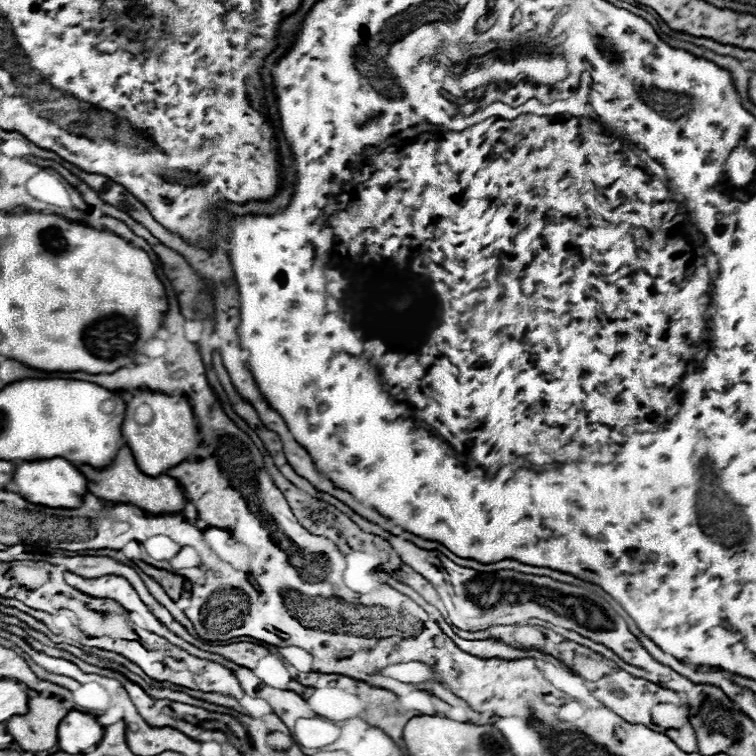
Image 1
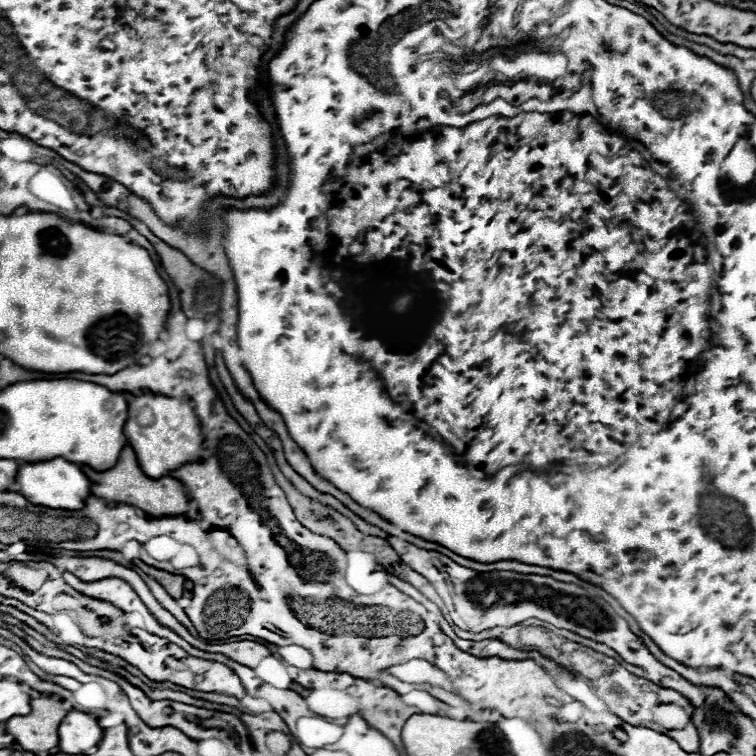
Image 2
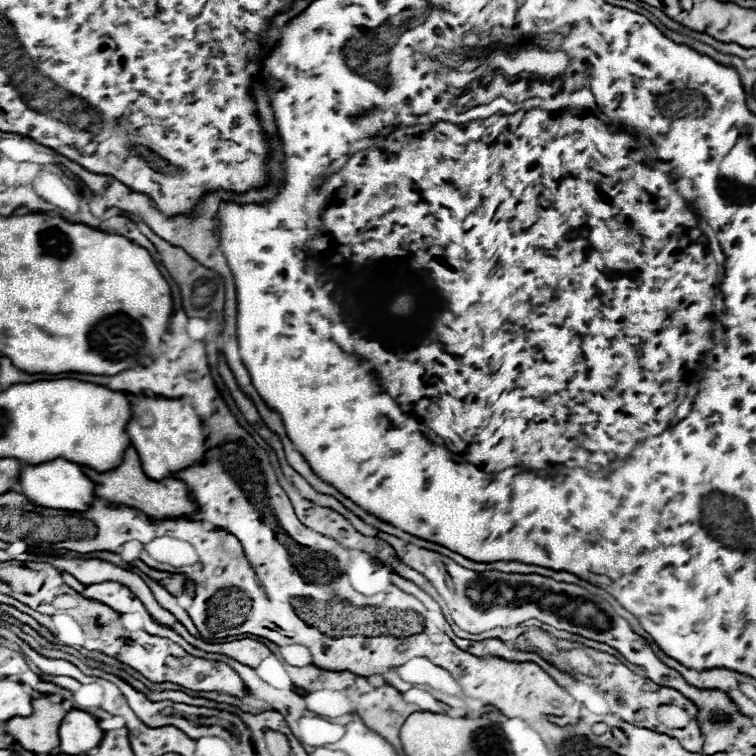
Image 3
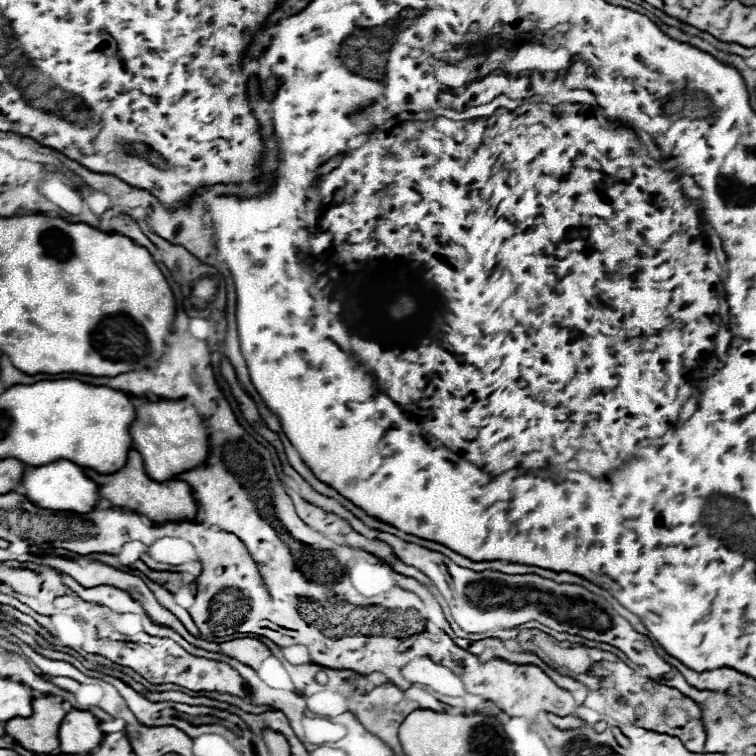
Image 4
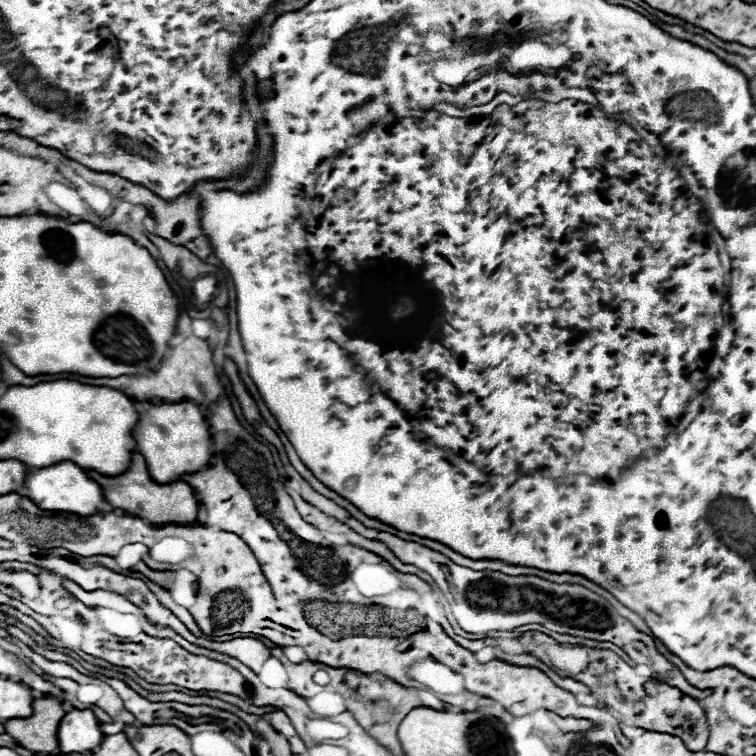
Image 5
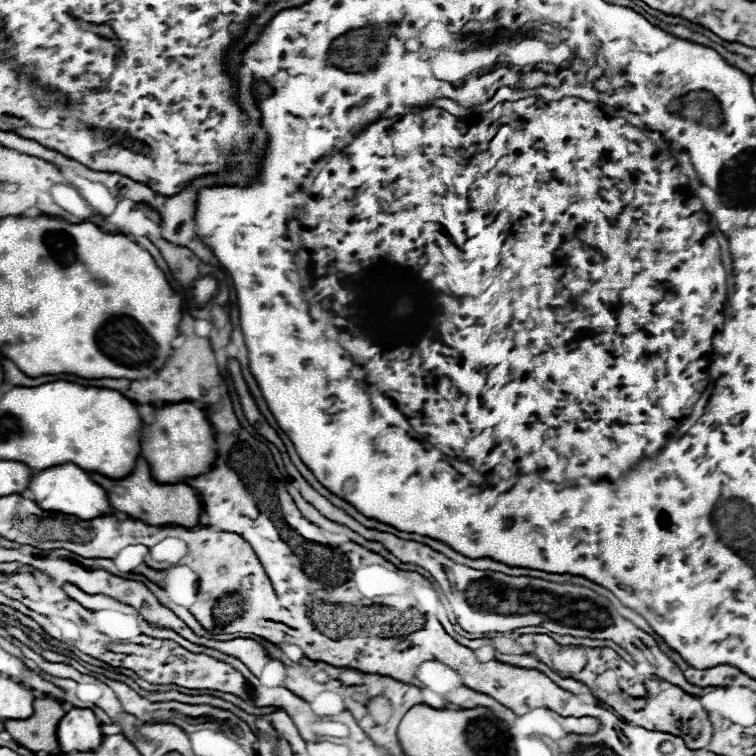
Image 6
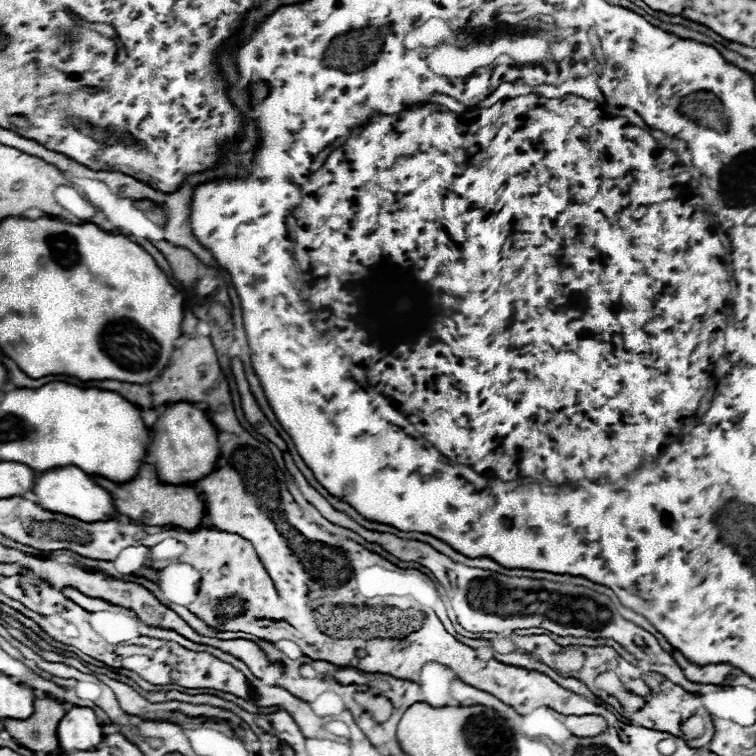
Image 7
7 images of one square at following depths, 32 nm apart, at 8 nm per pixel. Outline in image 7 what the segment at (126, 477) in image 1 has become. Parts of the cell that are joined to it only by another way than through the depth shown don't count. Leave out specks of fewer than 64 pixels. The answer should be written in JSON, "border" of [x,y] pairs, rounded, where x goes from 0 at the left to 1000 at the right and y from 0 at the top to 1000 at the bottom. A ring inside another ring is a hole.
{"border":[[[188,614],[183,630],[169,640],[151,640],[132,630],[122,630],[122,635],[127,635],[127,640],[140,646],[146,653],[153,653],[151,667],[156,677],[167,680],[169,685],[180,690],[188,690],[196,696],[238,696],[246,701],[257,701],[267,693],[267,685],[272,677],[272,667],[267,656],[259,653],[259,648],[251,643],[233,643],[233,640],[212,638],[206,630],[206,619],[201,614]]]}

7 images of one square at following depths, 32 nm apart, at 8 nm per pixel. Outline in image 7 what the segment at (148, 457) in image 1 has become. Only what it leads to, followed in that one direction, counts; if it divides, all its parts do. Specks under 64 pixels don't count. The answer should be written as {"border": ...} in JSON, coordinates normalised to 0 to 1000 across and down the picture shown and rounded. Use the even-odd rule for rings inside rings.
{"border":[[[249,532],[225,534],[212,548],[204,569],[198,569],[204,585],[196,595],[196,603],[204,608],[209,632],[222,640],[254,643],[265,632],[275,630],[286,619],[286,611],[291,606],[291,587],[283,571],[286,571],[283,561],[272,546],[262,542],[257,534]]]}

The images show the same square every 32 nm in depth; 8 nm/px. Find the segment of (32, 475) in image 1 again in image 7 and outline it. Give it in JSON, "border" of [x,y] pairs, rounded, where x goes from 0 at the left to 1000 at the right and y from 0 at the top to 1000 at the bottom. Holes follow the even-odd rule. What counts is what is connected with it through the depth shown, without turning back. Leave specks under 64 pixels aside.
{"border":[[[101,616],[71,619],[71,622],[53,627],[48,632],[48,640],[45,640],[45,653],[50,656],[53,669],[58,675],[87,680],[87,683],[95,683],[95,685],[103,685],[103,688],[111,688],[111,690],[151,688],[153,680],[156,680],[148,656],[138,646],[124,640],[124,635]]]}

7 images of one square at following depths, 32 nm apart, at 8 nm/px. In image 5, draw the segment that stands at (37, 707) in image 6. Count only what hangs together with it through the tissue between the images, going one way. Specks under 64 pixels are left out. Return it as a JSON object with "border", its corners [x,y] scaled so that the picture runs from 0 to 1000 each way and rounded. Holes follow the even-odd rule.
{"border":[[[74,923],[45,926],[45,944],[40,950],[8,952],[8,968],[34,992],[71,995],[77,989],[77,958],[85,950],[82,931]]]}

